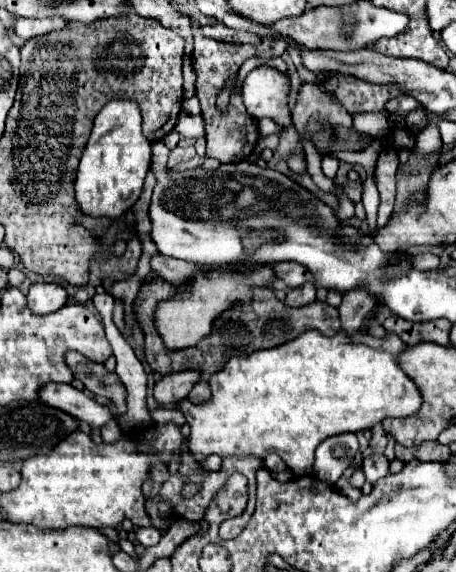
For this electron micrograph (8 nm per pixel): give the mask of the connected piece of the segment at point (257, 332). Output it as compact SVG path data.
M155 278L153 282L141 282L139 294L135 298L135 308L137 308L137 320L143 328L145 334L145 356L147 356L147 364L151 366L153 372L159 374L167 374L167 372L179 372L179 370L199 370L201 378L199 382L193 386L193 390L189 392L189 400L193 404L205 404L211 398L211 386L209 386L209 378L219 372L225 362L233 356L247 356L253 354L257 350L263 348L275 348L283 342L289 342L293 338L297 338L299 334L315 328L323 334L335 334L335 330L341 328L339 324L339 312L335 306L329 306L327 302L319 302L315 300L313 304L307 304L303 308L289 308L283 302L279 302L273 294L271 288L255 288L253 290L253 298L249 302L239 302L233 304L229 310L225 310L215 322L213 322L213 330L209 336L201 338L199 346L189 346L189 348L181 348L181 350L169 350L163 340L159 338L159 332L155 328L155 308L159 306L159 302L165 302L169 298L175 298L175 294L179 294L181 288L173 286L171 282L167 282L165 278Z

